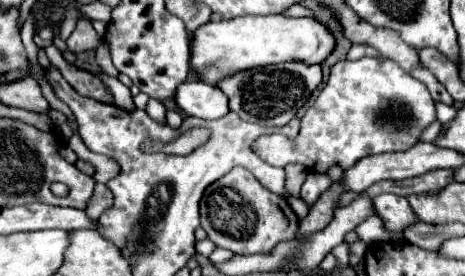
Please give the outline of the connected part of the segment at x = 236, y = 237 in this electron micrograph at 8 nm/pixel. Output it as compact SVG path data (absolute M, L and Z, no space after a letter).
M236 167L204 191L200 201L200 225L208 239L218 247L238 255L254 255L270 253L278 243L292 239L298 231L298 217L292 213L284 197L274 195L262 187L252 173Z

